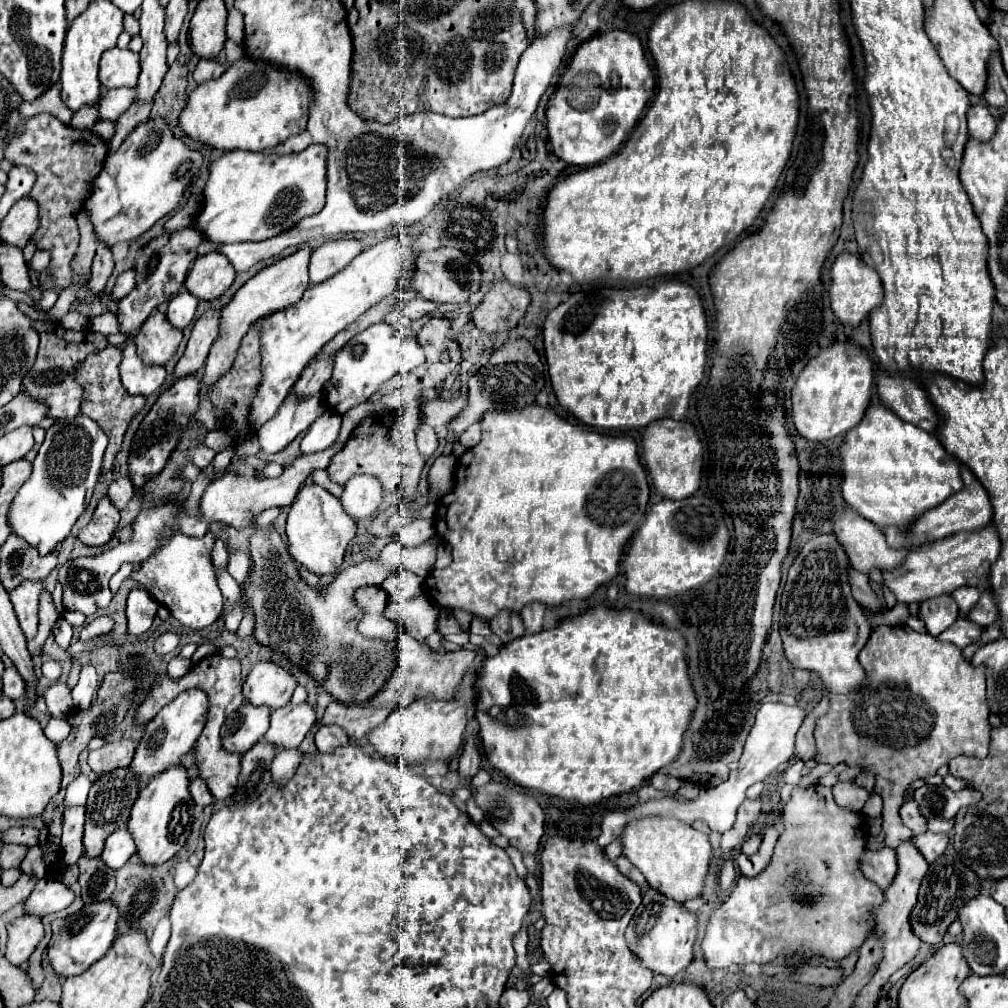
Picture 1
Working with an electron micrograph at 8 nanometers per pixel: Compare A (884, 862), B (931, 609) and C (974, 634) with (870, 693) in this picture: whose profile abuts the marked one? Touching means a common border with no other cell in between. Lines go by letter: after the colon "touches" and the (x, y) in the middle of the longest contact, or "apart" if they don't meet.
A: touches (889, 846)
B: touches (931, 634)
C: touches (950, 642)

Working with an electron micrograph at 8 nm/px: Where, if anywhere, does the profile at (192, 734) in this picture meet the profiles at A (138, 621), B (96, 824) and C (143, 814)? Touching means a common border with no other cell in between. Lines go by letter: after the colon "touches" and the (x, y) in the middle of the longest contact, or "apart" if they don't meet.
A: apart
B: touches (136, 774)
C: touches (160, 771)

